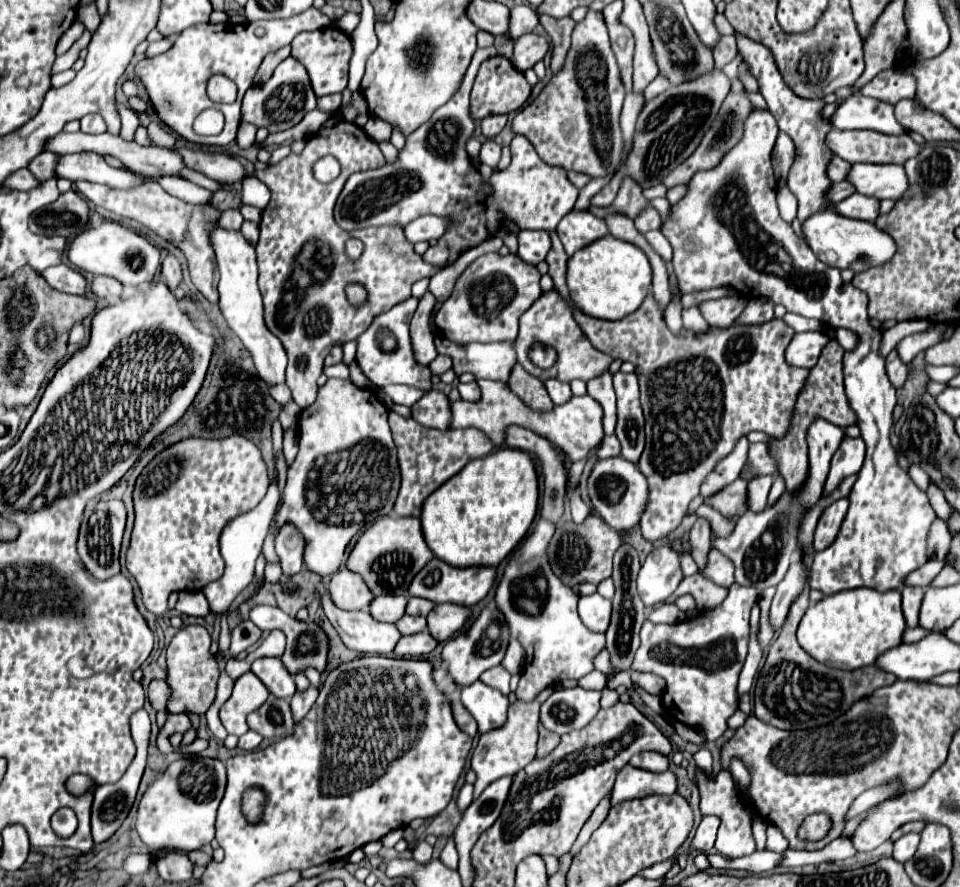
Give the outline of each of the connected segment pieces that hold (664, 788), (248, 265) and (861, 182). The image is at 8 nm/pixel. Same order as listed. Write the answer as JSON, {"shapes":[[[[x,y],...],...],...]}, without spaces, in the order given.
{"shapes":[[[[625,765],[619,771],[617,783],[611,793],[611,807],[623,803],[625,799],[641,799],[649,795],[673,795],[675,787],[677,781],[671,771],[651,773],[637,769],[633,765]]],[[[215,225],[211,229],[209,241],[217,255],[217,267],[219,267],[219,275],[221,275],[219,277],[219,307],[221,307],[221,313],[223,313],[227,325],[233,329],[233,333],[243,341],[243,345],[251,353],[257,375],[267,385],[285,383],[287,355],[283,351],[281,341],[263,323],[263,303],[261,303],[261,293],[257,289],[255,245],[249,243],[241,235],[241,231],[223,229],[221,225]]],[[[855,163],[847,175],[853,187],[869,197],[875,199],[901,199],[905,189],[909,189],[909,179],[905,175],[905,167],[889,167],[889,165],[869,165],[869,163]]]]}

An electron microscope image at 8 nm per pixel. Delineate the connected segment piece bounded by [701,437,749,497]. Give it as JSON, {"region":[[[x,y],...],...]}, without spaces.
{"region":[[[741,437],[737,441],[737,445],[733,447],[733,451],[715,465],[715,469],[705,477],[705,481],[701,485],[703,497],[717,493],[719,489],[733,483],[739,477],[739,471],[745,463],[745,457],[747,457],[747,445],[749,445],[749,441],[745,437]]]}

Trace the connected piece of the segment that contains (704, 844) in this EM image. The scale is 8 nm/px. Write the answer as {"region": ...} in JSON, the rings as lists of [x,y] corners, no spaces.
{"region":[[[705,816],[701,819],[699,827],[697,827],[697,833],[691,841],[691,847],[701,851],[701,853],[709,853],[715,845],[717,837],[717,831],[720,826],[720,819],[716,816]]]}

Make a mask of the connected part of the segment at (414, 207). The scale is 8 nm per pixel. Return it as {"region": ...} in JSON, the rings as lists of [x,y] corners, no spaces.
{"region":[[[495,47],[475,51],[453,99],[439,107],[417,131],[405,137],[405,147],[399,151],[395,163],[353,173],[347,179],[335,203],[335,221],[339,227],[353,231],[383,225],[405,226],[421,215],[449,217],[451,227],[447,233],[423,254],[425,261],[441,267],[455,263],[463,251],[495,235],[501,227],[501,219],[513,219],[521,229],[549,231],[557,227],[563,215],[573,209],[579,189],[567,179],[567,171],[563,167],[545,165],[523,135],[516,135],[510,143],[511,165],[505,173],[493,173],[491,195],[481,193],[481,175],[469,163],[465,141],[471,137],[475,127],[469,115],[469,93],[481,61],[493,55],[497,55]]]}

